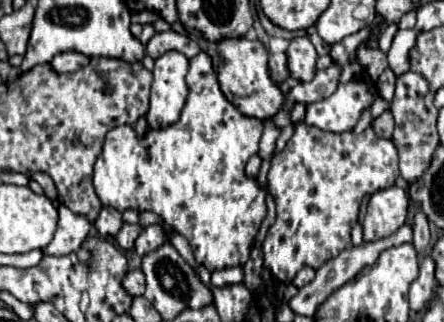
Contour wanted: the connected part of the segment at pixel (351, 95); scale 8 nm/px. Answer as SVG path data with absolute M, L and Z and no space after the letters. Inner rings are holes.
M353 79L345 85L341 83L331 97L307 105L305 121L331 133L351 131L361 111L373 103L373 89L374 84L366 80Z

